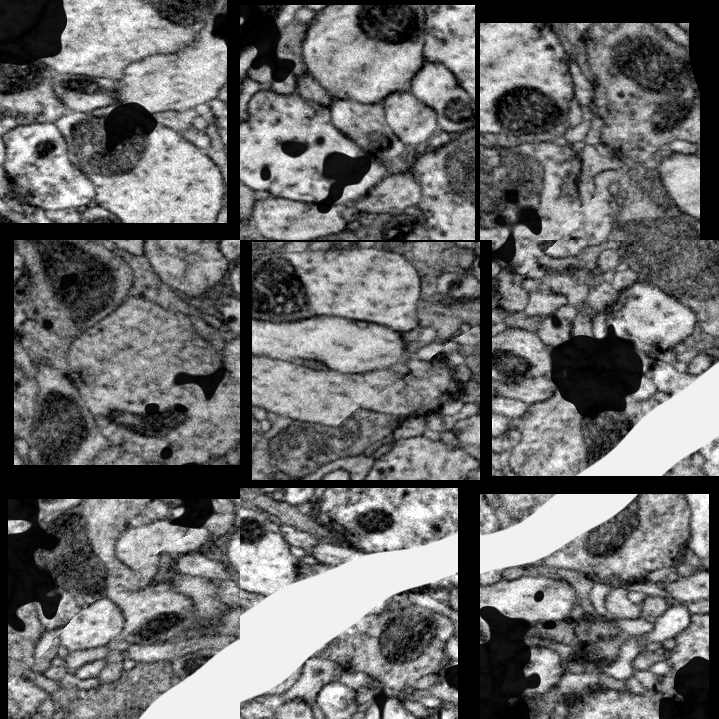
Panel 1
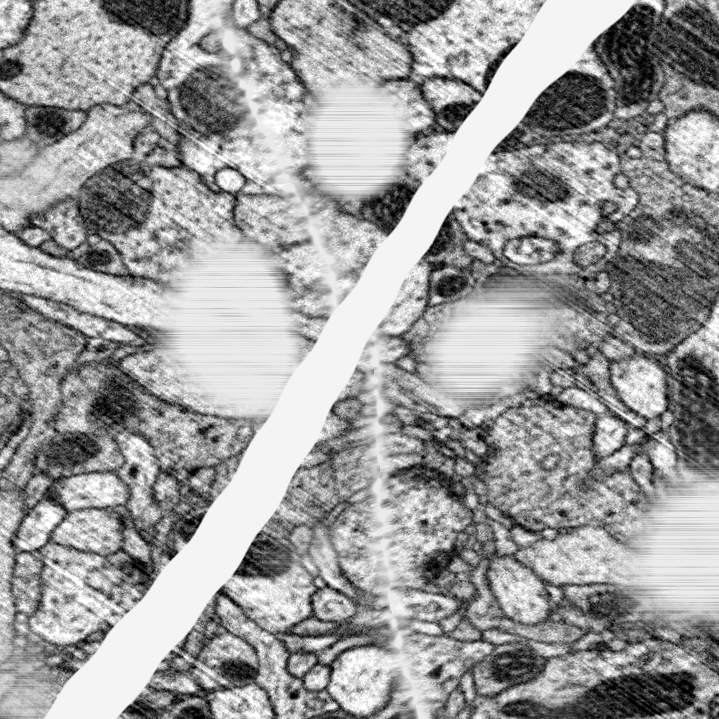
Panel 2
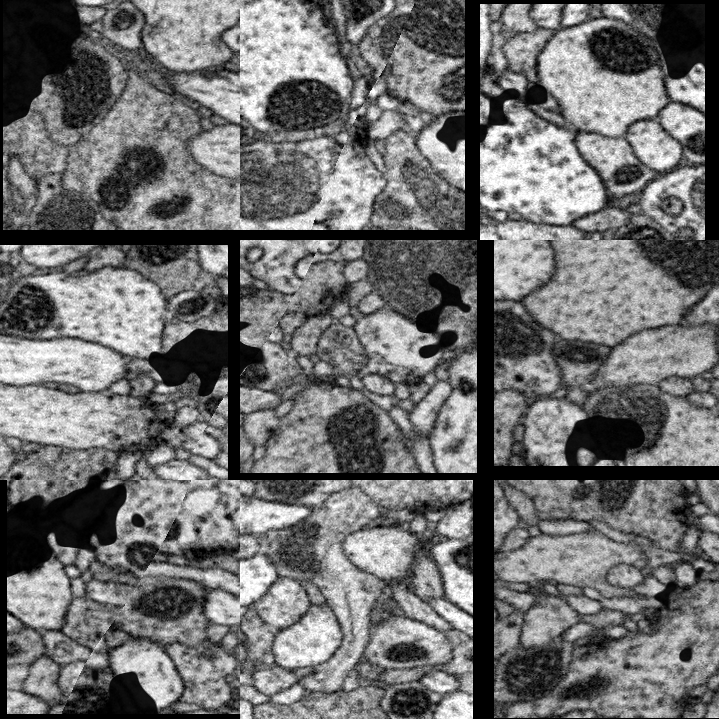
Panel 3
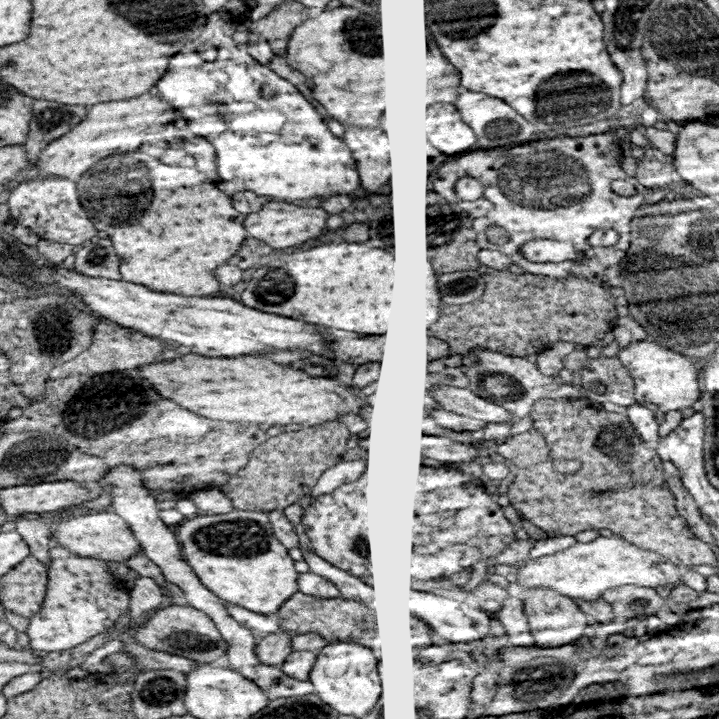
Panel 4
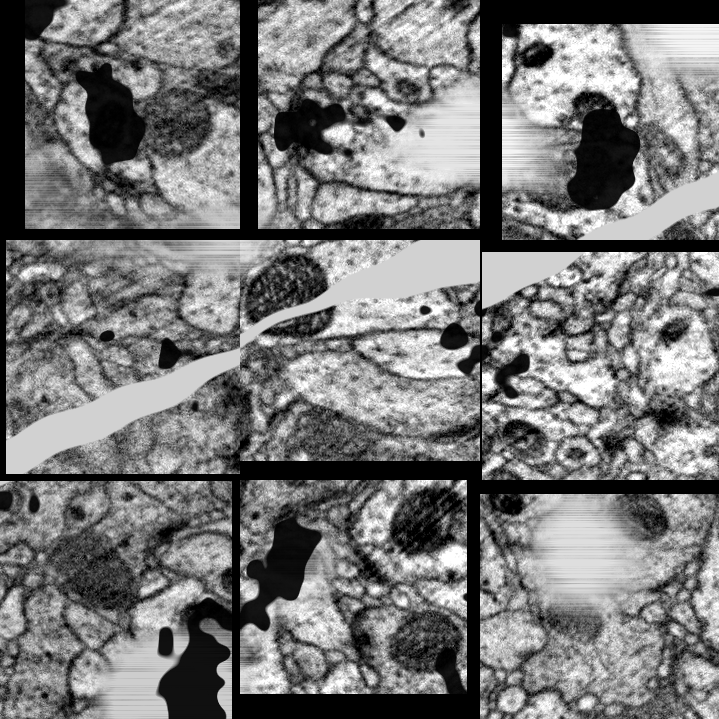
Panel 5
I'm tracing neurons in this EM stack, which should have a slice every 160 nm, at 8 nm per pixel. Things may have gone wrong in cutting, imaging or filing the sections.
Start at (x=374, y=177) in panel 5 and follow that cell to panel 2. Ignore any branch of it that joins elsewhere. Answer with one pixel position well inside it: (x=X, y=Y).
(x=233, y=107)

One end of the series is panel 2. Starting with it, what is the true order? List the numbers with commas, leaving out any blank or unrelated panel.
2, 4, 3, 1, 5

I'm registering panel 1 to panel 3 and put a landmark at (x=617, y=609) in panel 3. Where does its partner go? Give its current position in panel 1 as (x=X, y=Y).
(x=607, y=645)

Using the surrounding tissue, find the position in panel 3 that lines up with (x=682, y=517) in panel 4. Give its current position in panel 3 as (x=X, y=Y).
(x=668, y=501)

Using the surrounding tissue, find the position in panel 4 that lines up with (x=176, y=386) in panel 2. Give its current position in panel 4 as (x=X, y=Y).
(x=172, y=389)

